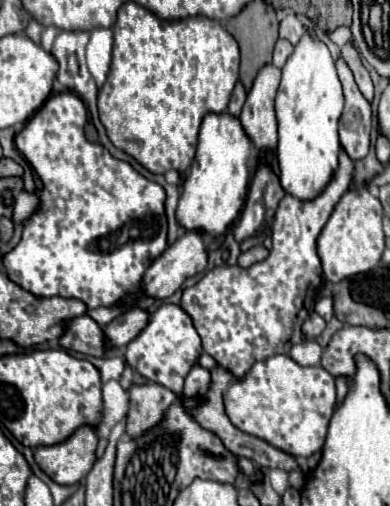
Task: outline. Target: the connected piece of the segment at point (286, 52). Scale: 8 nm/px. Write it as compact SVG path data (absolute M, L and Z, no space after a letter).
M280 38L280 40L276 42L276 46L274 46L274 60L272 60L272 62L280 68L280 66L286 62L286 58L290 56L290 52L292 52L292 44L290 44L288 40L282 40L282 38Z

